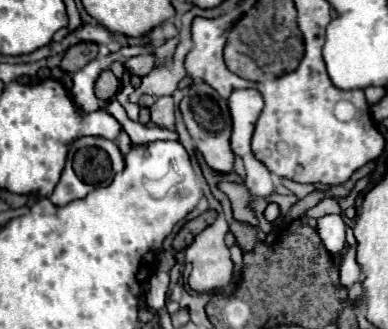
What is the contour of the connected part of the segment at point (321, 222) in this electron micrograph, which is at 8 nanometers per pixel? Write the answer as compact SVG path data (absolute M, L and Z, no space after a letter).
M332 214L332 216L322 216L318 218L318 234L326 246L326 250L338 260L342 262L346 252L348 252L348 242L346 242L346 226L340 214Z

